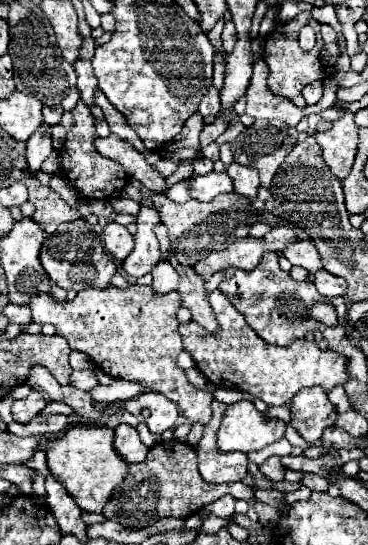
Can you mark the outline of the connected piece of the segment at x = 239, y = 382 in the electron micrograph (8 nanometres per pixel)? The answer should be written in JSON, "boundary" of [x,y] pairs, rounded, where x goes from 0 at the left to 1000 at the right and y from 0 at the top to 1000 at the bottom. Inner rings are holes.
{"boundary":[[[582,532],[565,543],[571,561],[587,572],[598,606],[560,609],[533,591],[505,591],[484,598],[500,624],[500,642],[516,646],[543,683],[592,712],[641,712],[696,727],[734,745],[783,745],[799,723],[821,712],[875,708],[897,719],[908,708],[940,701],[940,657],[902,642],[870,642],[859,628],[804,624],[788,635],[739,635],[717,628],[663,587],[663,580],[620,554],[620,547]]]}

